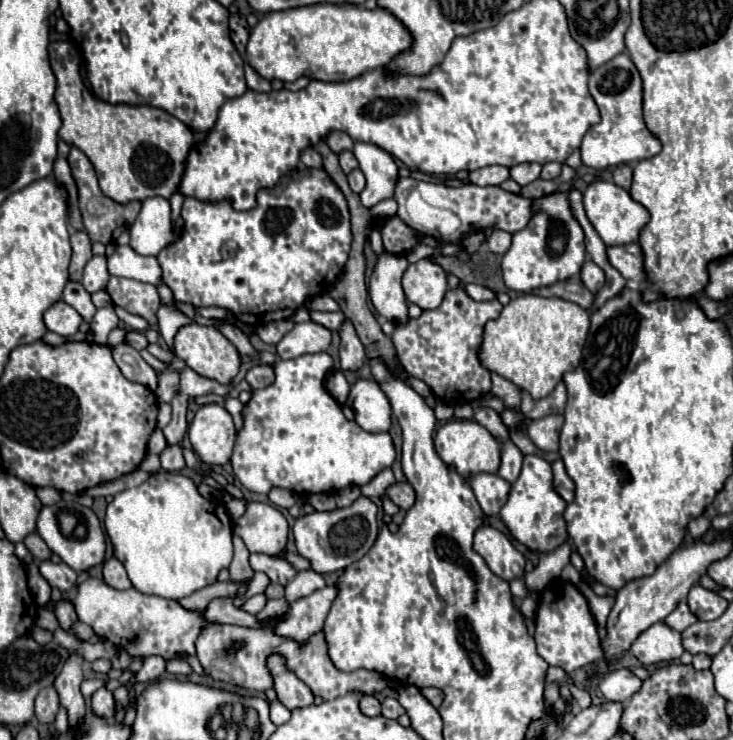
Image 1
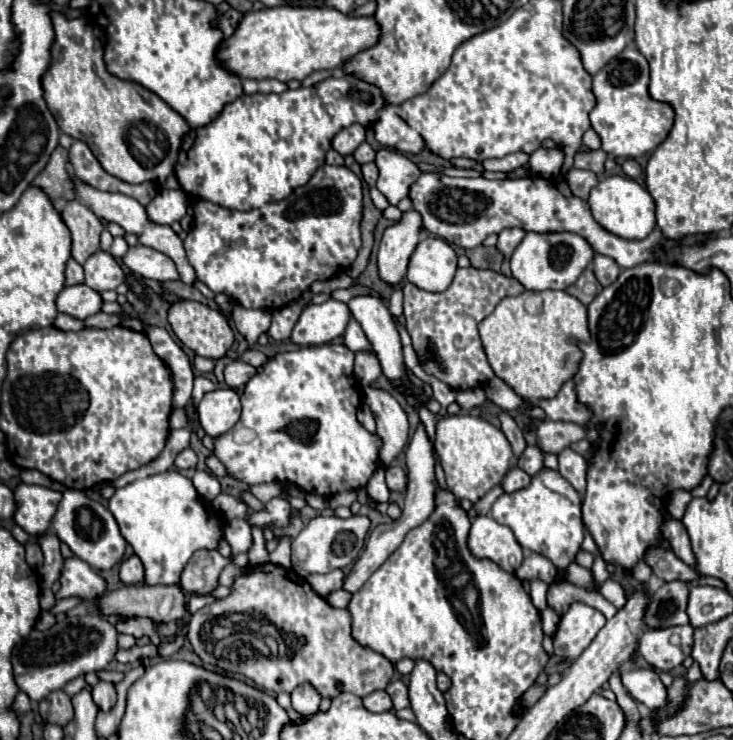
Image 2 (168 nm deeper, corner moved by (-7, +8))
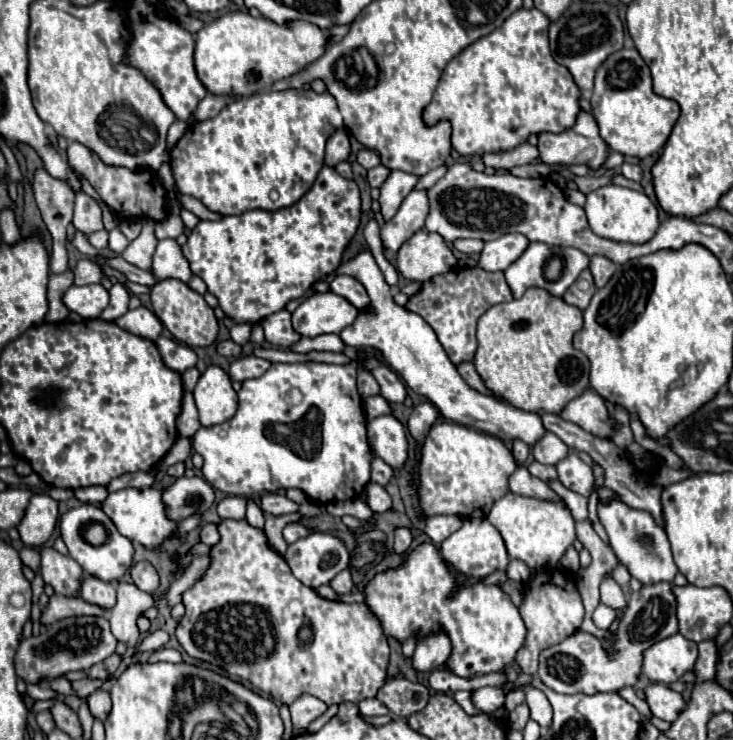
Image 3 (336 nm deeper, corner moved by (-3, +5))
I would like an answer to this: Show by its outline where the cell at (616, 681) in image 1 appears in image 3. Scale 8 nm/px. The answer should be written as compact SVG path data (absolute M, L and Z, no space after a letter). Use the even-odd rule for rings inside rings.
M650 683L644 689L644 695L646 695L646 703L650 707L650 713L668 723L672 723L678 717L678 713L686 707L686 701L682 699L680 693L668 689L666 685L660 685L660 683Z

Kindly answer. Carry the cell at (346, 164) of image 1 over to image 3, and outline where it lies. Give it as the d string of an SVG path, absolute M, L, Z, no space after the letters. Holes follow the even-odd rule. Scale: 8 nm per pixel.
M360 149L356 161L358 161L364 169L372 169L372 167L376 167L376 165L380 163L380 157L378 157L374 151L370 151L370 149Z

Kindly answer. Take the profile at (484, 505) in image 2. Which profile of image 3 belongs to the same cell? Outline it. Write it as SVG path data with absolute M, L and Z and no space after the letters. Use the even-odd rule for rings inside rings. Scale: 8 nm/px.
M516 439L514 445L512 445L512 455L514 455L514 459L516 459L518 465L522 465L522 463L526 461L528 453L530 453L530 447L528 447L524 441L518 441L518 439Z

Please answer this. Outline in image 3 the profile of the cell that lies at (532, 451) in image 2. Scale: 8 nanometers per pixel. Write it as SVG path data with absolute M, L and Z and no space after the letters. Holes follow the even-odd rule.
M532 461L530 465L526 465L526 469L528 469L534 477L538 477L538 479L542 479L542 481L556 479L556 467L552 467L552 465L542 465L542 463L538 463L538 461Z

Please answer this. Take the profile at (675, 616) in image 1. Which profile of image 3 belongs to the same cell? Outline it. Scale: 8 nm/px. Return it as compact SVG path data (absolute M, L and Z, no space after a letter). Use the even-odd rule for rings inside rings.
M654 583L654 585L644 585L640 591L636 593L630 593L630 599L628 599L628 609L626 613L622 615L622 621L620 621L620 629L618 629L618 637L612 637L608 633L608 637L614 641L614 653L608 655L602 647L600 647L600 641L590 635L590 633L584 633L584 631L576 631L574 635L570 635L568 639L564 639L562 643L554 645L554 647L548 647L540 653L540 667L538 667L538 677L542 679L542 683L546 687L550 687L552 691L556 693L586 693L586 695L592 695L592 693L614 693L618 691L620 687L626 687L626 685L634 685L636 679L638 679L638 673L640 673L640 667L642 667L642 651L648 649L650 645L654 645L656 641L660 639L666 639L670 635L674 635L678 631L678 617L676 617L676 597L674 597L674 591L672 591L672 585L670 583Z

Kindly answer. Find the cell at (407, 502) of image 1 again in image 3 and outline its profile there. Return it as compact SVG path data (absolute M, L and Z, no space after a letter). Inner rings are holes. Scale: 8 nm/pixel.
M374 457L374 459L372 459L372 479L370 479L370 481L386 487L386 485L392 481L392 477L394 477L392 467L386 465L380 457Z

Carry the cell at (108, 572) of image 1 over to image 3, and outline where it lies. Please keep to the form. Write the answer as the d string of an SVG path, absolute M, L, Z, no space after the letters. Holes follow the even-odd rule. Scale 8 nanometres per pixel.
M134 563L130 567L130 577L132 577L132 583L146 591L146 593L152 593L156 587L158 587L158 573L154 571L154 567L150 563Z

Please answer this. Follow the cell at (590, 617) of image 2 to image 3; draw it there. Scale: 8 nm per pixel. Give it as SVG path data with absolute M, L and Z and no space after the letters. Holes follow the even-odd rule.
M600 603L600 605L596 607L596 611L592 613L592 621L594 621L594 625L600 627L600 629L608 629L610 623L614 621L614 617L616 617L616 611L614 611L612 607L604 605L604 603Z

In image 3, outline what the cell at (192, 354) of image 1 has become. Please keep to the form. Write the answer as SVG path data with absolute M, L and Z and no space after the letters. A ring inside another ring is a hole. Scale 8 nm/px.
M158 281L150 289L150 299L154 313L164 323L164 327L184 345L188 347L210 347L218 337L218 319L214 317L212 307L204 301L202 295L192 291L182 281Z

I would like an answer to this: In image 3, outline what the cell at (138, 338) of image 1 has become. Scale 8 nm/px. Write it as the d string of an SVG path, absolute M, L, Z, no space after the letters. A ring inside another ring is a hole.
M158 337L158 339L156 339L156 347L158 347L160 355L162 355L164 365L166 365L168 369L180 373L180 375L182 375L186 369L194 367L196 361L198 361L198 359L196 359L196 353L194 353L188 345L176 343L176 341L168 339L168 337Z

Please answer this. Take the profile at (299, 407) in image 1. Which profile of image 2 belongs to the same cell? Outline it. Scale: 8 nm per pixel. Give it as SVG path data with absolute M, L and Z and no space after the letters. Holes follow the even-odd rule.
M342 344L308 346L294 352L276 354L264 370L260 370L244 388L242 416L226 434L214 438L212 454L226 466L230 478L248 486L270 482L292 482L308 494L334 496L344 490L360 490L374 474L380 452L380 438L370 434L356 418L362 402L360 388L354 378L354 352Z

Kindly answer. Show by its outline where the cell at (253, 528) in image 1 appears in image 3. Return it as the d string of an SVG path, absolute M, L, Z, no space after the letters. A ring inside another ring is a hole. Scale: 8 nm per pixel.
M264 495L262 497L262 511L270 515L286 515L286 513L296 513L298 503L290 501L286 495Z

